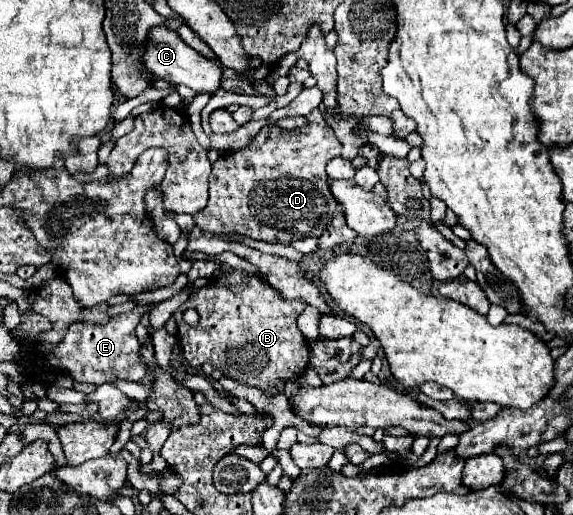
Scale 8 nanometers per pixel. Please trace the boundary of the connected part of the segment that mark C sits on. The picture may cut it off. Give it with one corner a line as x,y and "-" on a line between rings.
152,26
148,30
148,42
144,46
144,68
154,78
164,78
170,84
184,84
194,92
208,92
208,94
220,88
222,78
220,64
200,56
194,48
186,46
186,42
182,42
182,38
178,38
174,30
166,26

